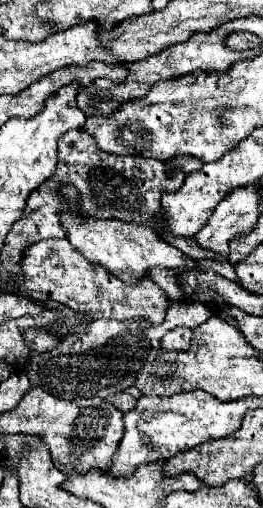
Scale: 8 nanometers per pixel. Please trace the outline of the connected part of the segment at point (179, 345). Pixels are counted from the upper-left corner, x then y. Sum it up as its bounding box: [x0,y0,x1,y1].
[161,328,193,352]

